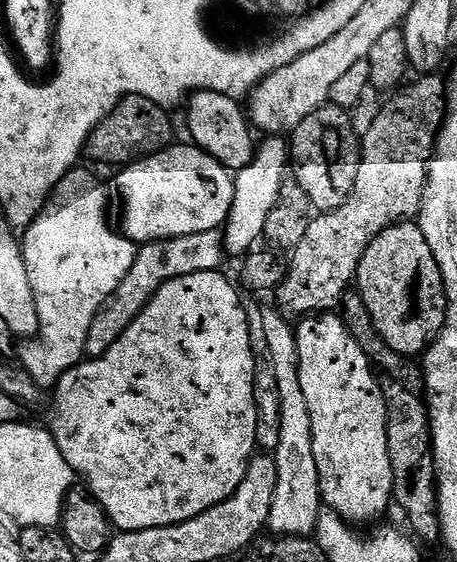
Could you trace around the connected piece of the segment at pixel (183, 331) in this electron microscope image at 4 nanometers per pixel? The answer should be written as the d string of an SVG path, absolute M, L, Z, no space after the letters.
M213 270L192 276L180 276L164 284L164 288L160 288L160 292L152 296L150 303L136 316L123 335L103 349L104 352L99 358L94 358L91 362L83 360L77 366L71 367L53 387L54 419L48 423L48 429L53 434L64 460L68 460L71 470L81 481L83 478L87 482L83 483L88 487L94 501L106 509L111 523L119 531L178 526L200 516L200 512L208 512L216 504L231 498L236 488L240 488L246 475L246 467L250 459L255 457L258 446L258 409L254 403L256 363L250 347L250 325L246 319L243 299L238 299L239 287L234 282L230 283L224 275L225 273Z

